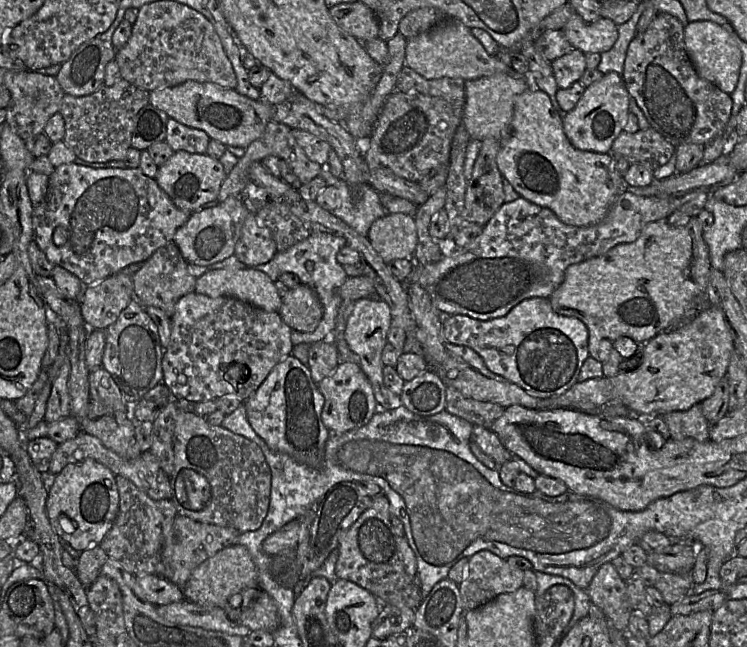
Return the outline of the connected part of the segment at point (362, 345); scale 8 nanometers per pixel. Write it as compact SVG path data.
M362 298L355 301L345 328L345 340L350 349L360 357L360 367L367 376L380 409L395 409L402 405L400 396L393 394L384 385L382 351L387 344L387 336L392 327L389 305L378 298Z

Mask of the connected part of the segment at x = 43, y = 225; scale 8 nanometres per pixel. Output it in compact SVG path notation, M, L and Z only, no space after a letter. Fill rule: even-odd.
M75 162L62 164L55 168L49 176L47 193L43 200L34 207L32 214L33 239L38 247L46 254L47 259L54 265L59 265L77 276L84 285L92 285L111 275L117 274L127 266L137 262L147 261L152 254L167 243L173 241L178 228L184 225L193 212L188 212L177 207L170 197L160 188L157 181L138 168L90 168L78 165ZM56 227L63 227L67 231L67 241L62 246L57 246L53 242L53 232Z

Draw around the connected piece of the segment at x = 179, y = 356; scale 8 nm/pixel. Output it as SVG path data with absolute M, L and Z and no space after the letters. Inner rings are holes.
M196 292L188 293L179 299L171 317L170 342L164 348L162 359L163 383L177 402L194 404L230 394L245 402L265 381L273 367L292 353L291 332L279 312L266 311L232 296L209 297ZM234 363L248 368L249 376L244 382L225 379L229 366Z

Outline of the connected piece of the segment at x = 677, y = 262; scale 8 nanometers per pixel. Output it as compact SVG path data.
M691 217L690 221L682 228L670 226L667 220L659 220L647 224L641 231L640 236L634 242L618 244L601 256L592 257L568 266L565 271L563 282L548 299L551 303L552 309L556 313L563 316L575 317L586 325L588 329L589 356L601 363L604 363L608 360L614 343L620 338L629 338L635 343L645 344L660 332L669 329L678 329L691 321L698 313L698 311L696 311L696 305L699 299L706 299L708 278L711 268L709 250L703 239L703 230L698 217Z

